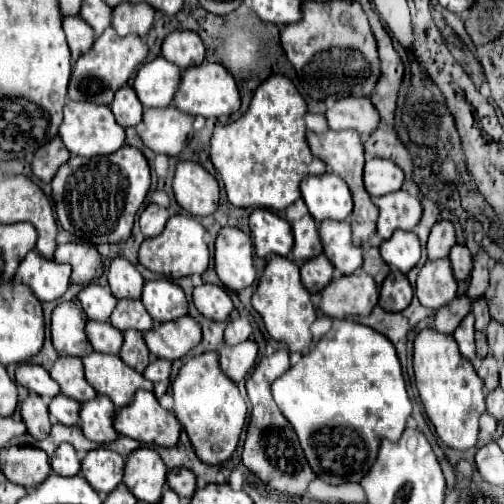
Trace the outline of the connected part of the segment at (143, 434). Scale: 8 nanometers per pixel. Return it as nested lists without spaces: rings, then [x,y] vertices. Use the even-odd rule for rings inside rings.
[[[139,389],[133,401],[115,415],[115,431],[145,445],[173,447],[179,441],[181,425],[171,411],[165,411],[151,391]]]

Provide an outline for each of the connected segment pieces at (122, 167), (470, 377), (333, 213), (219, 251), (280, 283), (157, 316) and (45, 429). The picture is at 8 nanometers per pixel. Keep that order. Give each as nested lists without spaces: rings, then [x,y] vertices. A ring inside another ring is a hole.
[[[123,145],[111,155],[71,157],[51,181],[55,213],[63,229],[73,233],[81,243],[101,245],[129,239],[135,213],[143,205],[149,191],[149,165],[143,153]]]
[[[425,329],[415,337],[413,343],[413,369],[417,391],[429,421],[435,425],[439,439],[451,449],[467,451],[477,445],[479,417],[485,411],[483,381],[475,373],[471,361],[457,353],[457,343],[451,335]]]
[[[327,171],[323,175],[303,177],[301,197],[317,223],[321,223],[323,219],[343,221],[353,211],[349,187],[337,173]]]
[[[235,227],[219,231],[215,241],[215,271],[231,291],[241,291],[255,281],[253,243],[247,233]]]
[[[273,255],[259,279],[259,285],[251,297],[251,305],[257,309],[257,313],[263,317],[265,327],[269,331],[269,335],[277,341],[287,343],[289,351],[305,351],[311,345],[311,323],[315,321],[317,313],[315,307],[311,303],[311,295],[309,291],[303,287],[301,277],[299,277],[299,267],[281,257],[281,255]]]
[[[169,279],[147,281],[143,287],[141,301],[151,317],[159,323],[173,321],[187,315],[187,299],[179,285]]]
[[[29,393],[29,397],[21,403],[21,411],[19,413],[21,413],[21,419],[27,425],[27,431],[35,439],[45,439],[49,435],[51,421],[49,421],[47,405],[45,405],[45,401],[39,395]]]

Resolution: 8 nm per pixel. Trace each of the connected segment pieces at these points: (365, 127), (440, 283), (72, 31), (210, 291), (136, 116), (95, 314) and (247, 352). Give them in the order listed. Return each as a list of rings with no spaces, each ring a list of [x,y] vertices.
[[[345,97],[325,111],[327,123],[333,131],[355,129],[369,135],[379,125],[379,113],[367,97]]]
[[[439,259],[435,263],[425,263],[419,271],[415,293],[423,307],[441,309],[457,297],[457,281],[451,273],[449,259]]]
[[[79,15],[63,17],[63,29],[65,29],[69,49],[71,49],[71,63],[75,63],[79,59],[79,55],[83,55],[91,49],[95,35],[93,35],[91,27],[87,27],[87,23],[83,23],[83,19]]]
[[[205,283],[201,287],[195,287],[193,303],[211,321],[227,321],[231,311],[233,311],[231,297],[219,285]]]
[[[125,85],[115,93],[115,99],[111,103],[111,111],[121,127],[137,127],[141,123],[143,105],[137,99],[135,91],[129,85]]]
[[[89,283],[87,287],[83,287],[83,291],[79,293],[79,301],[83,305],[87,319],[95,319],[95,321],[107,321],[117,305],[113,293],[97,283]]]
[[[251,339],[243,341],[239,345],[225,345],[219,351],[221,369],[235,383],[245,379],[251,373],[253,365],[255,365],[255,357],[257,357],[257,349],[255,349],[255,341],[251,341]]]

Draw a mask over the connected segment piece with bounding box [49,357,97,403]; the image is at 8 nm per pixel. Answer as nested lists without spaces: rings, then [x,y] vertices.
[[[59,357],[49,373],[59,383],[61,393],[79,403],[85,403],[97,395],[97,391],[83,377],[83,363],[79,357]]]

